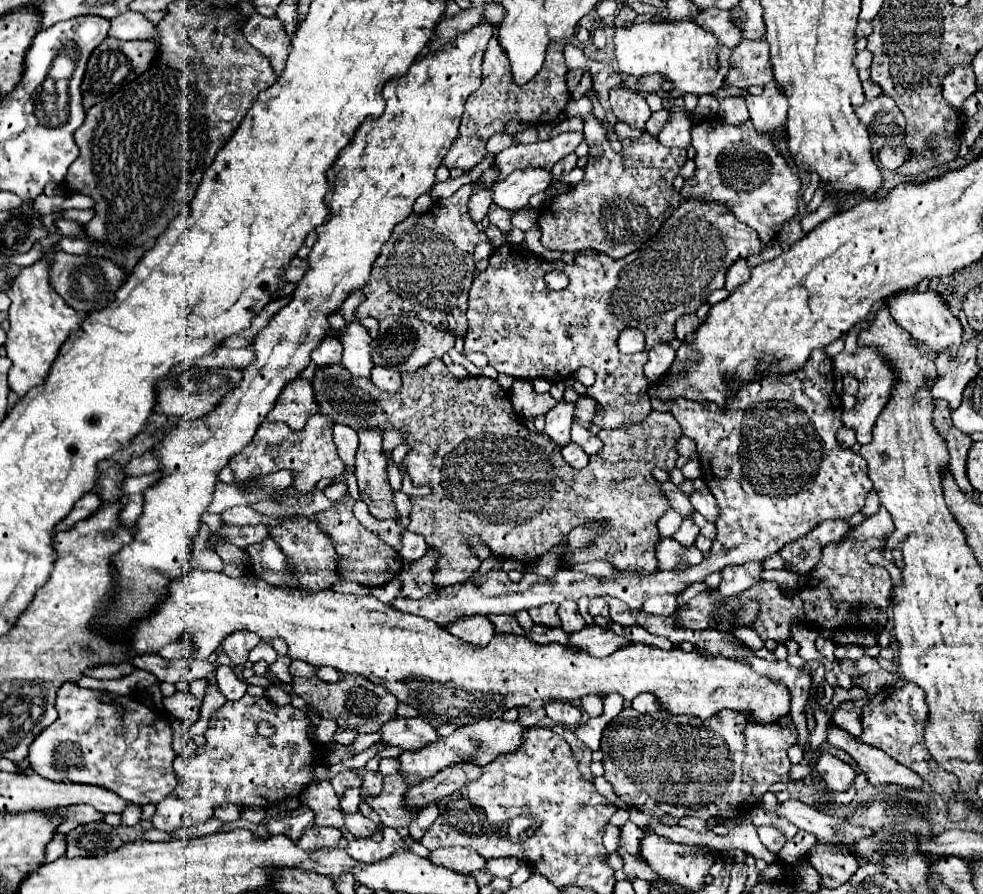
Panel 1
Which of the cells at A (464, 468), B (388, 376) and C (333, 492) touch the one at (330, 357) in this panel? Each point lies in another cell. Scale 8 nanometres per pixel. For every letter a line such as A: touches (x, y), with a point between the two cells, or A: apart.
A: touches (329, 365)
B: apart
C: apart

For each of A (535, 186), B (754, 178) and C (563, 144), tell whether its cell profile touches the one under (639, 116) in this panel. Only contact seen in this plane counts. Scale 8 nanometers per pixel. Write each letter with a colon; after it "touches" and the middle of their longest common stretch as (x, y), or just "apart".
A: apart
B: apart
C: apart

